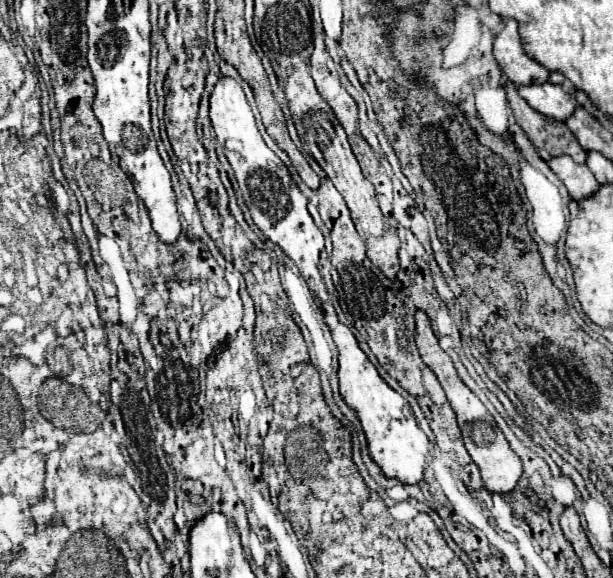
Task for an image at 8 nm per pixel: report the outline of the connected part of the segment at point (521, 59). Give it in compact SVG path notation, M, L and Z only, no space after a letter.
M506 19L504 29L496 35L494 57L506 79L510 79L516 87L544 83L550 77L550 71L546 67L526 55L518 35L518 23L514 19Z

